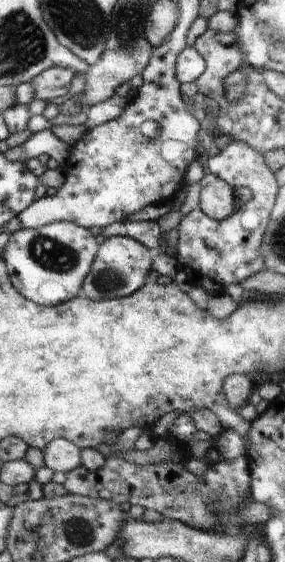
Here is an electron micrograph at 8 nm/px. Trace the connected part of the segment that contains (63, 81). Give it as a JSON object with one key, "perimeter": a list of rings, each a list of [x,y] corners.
{"perimeter":[[[52,68],[39,76],[36,76],[31,81],[34,96],[31,98],[38,98],[50,103],[58,97],[70,95],[72,89],[72,81],[76,79],[77,70],[72,68]]]}

